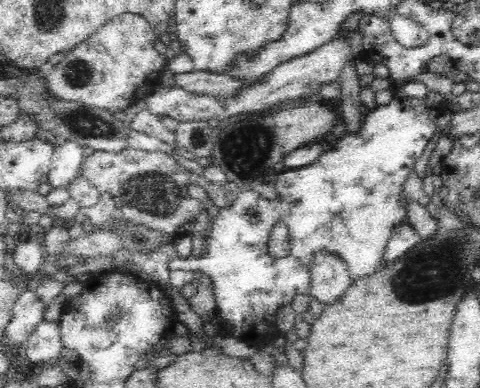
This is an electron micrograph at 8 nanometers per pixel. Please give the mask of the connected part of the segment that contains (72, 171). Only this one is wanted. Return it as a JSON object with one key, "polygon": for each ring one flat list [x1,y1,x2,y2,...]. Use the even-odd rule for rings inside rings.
{"polygon":[[66,141,54,148,51,168,45,181,52,186,52,190,45,196,47,208,59,208,71,198,68,187,78,176,85,160,83,147,76,142]]}

